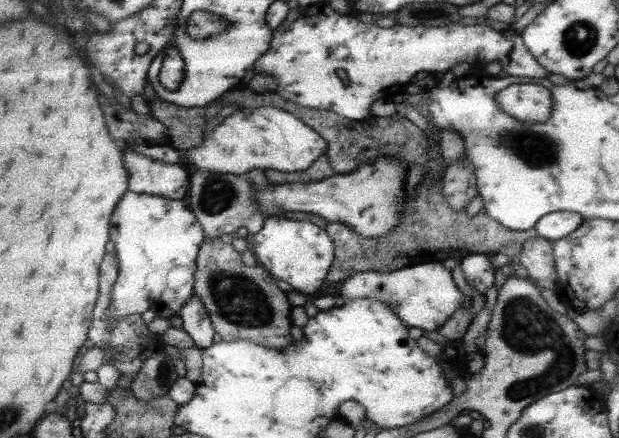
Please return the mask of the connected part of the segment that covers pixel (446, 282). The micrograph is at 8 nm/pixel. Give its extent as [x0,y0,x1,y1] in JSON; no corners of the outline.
[341,262,465,330]

